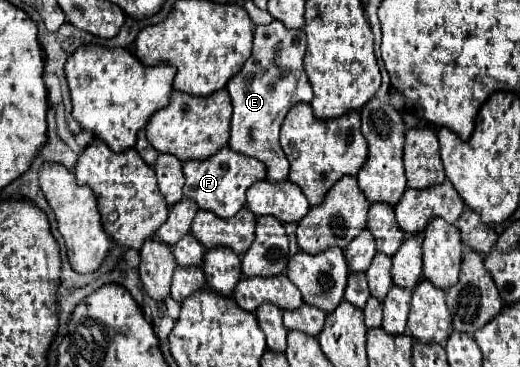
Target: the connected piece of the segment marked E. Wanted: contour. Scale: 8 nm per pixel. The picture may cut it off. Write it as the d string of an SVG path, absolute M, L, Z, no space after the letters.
M281 21L259 25L255 27L251 57L227 85L233 103L229 147L265 163L271 183L281 183L289 177L289 161L279 145L281 123L293 105L311 103L313 99L313 89L303 69L303 55L305 33L301 29L287 29Z

